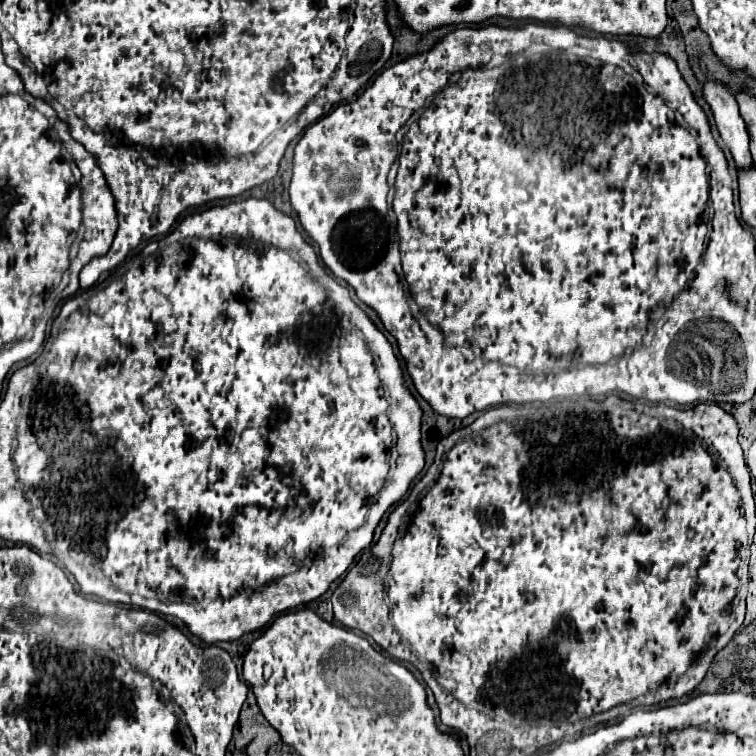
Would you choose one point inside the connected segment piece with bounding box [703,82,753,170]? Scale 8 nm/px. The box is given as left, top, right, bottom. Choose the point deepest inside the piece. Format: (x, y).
(723, 105)

